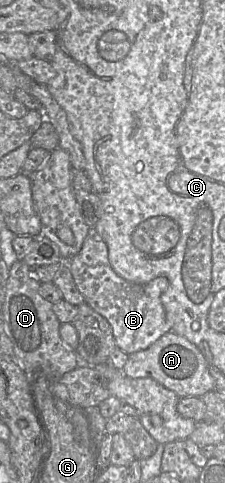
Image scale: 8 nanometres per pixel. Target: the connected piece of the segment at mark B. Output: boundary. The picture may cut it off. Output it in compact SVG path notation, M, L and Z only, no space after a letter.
M93 232L86 237L79 253L69 261L69 266L85 303L108 321L117 348L126 354L148 348L162 335L171 331L161 302L161 295L169 284L166 277L156 277L146 284L123 279L110 265L106 243Z

